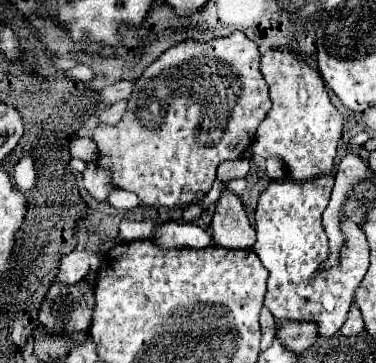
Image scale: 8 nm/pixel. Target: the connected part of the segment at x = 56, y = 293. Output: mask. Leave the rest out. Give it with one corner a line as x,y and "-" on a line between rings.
86,283
50,285
42,307
40,325
50,335
60,333
88,333
94,311
94,291

